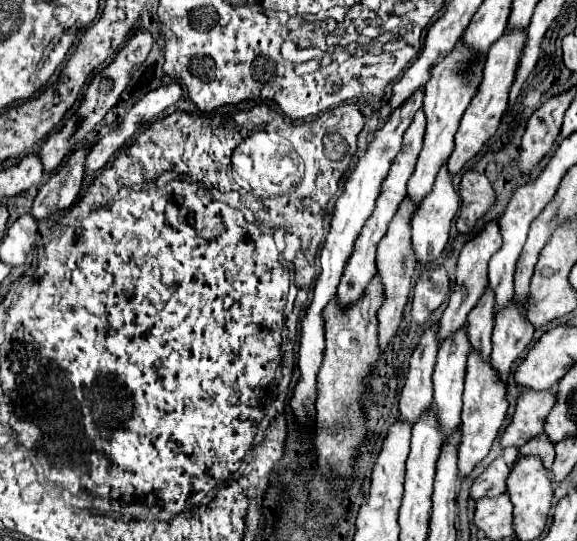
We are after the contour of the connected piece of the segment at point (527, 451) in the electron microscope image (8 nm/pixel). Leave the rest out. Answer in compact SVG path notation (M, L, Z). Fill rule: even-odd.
M545 433L533 437L531 441L527 441L523 447L521 447L521 457L523 455L537 455L543 459L545 467L551 469L553 465L553 457L555 457L555 445L549 441L549 437L545 437Z

